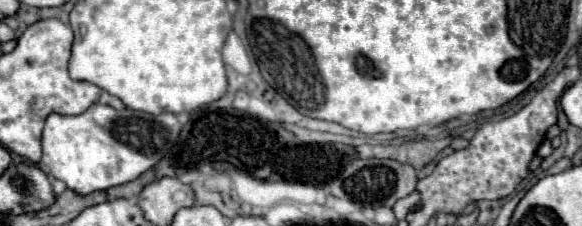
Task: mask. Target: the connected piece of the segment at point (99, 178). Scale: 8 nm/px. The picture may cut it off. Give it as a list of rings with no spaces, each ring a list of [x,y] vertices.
[[[93,104],[79,116],[63,116],[63,114],[49,114],[45,120],[45,130],[41,136],[43,144],[43,158],[39,162],[51,176],[63,180],[71,190],[77,194],[91,194],[95,190],[107,190],[111,186],[125,184],[129,180],[139,178],[143,172],[153,168],[179,140],[181,124],[177,114],[147,114],[139,110],[115,110],[111,106]]]

